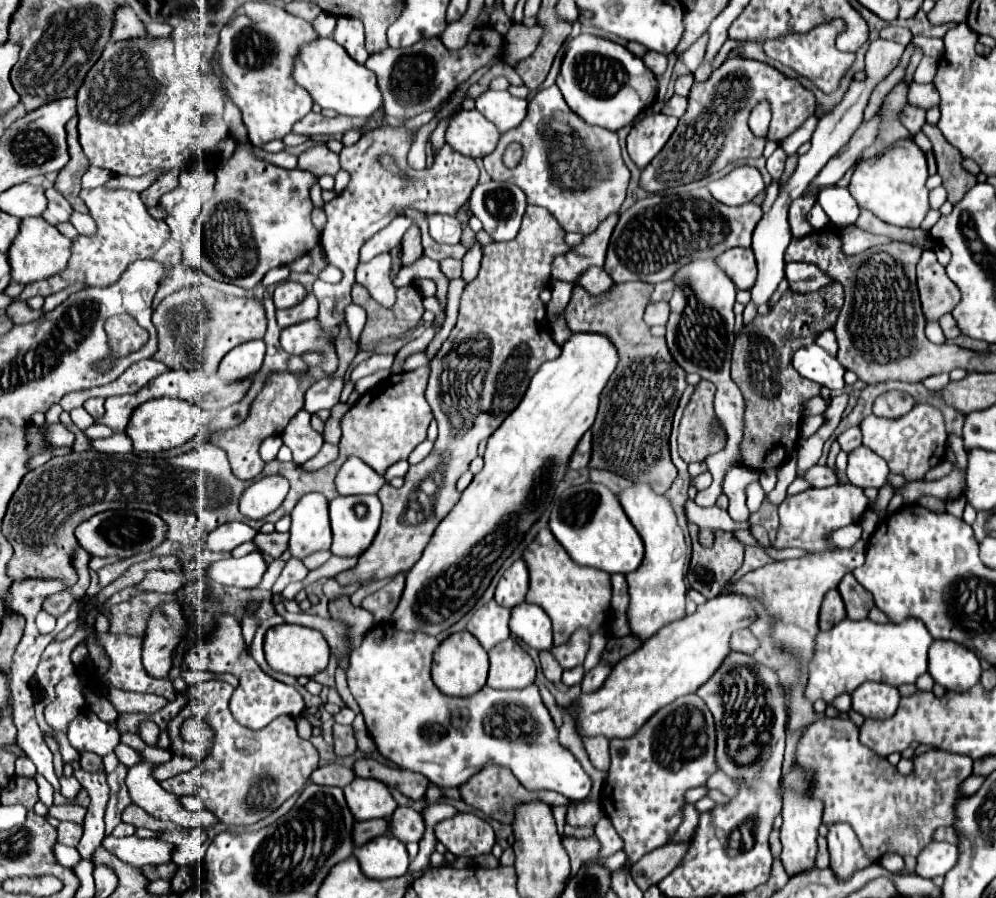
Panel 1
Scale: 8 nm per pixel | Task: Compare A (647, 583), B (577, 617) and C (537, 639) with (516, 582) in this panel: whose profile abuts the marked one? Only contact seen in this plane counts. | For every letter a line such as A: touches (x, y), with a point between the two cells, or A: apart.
A: apart
B: touches (528, 577)
C: touches (517, 605)

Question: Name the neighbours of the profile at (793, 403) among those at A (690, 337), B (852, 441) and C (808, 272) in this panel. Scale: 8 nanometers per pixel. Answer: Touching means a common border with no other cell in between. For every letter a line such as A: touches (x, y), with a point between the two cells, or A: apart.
A: touches (742, 395)
B: apart
C: touches (808, 292)

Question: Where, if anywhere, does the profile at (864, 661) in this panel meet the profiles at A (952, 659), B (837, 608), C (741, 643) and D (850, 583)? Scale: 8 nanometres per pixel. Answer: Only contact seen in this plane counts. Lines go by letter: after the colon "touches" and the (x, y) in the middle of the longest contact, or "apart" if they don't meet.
A: touches (927, 656)
B: touches (833, 625)
C: apart
D: touches (856, 619)

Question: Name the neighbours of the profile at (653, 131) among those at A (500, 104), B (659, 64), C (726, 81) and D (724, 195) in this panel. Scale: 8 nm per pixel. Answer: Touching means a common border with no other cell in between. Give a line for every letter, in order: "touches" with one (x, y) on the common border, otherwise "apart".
A: apart
B: apart
C: touches (663, 147)
D: apart

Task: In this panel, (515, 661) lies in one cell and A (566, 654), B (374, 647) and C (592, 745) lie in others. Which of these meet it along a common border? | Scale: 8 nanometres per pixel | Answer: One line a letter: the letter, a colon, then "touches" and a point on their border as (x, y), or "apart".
A: apart
B: touches (509, 689)
C: apart

